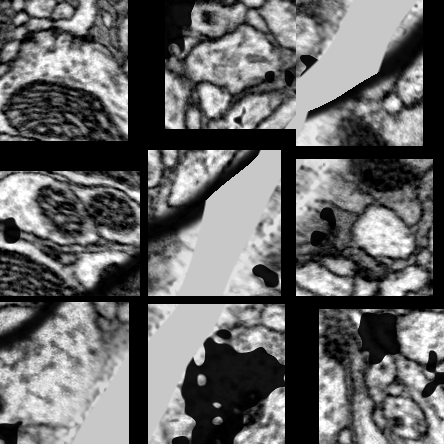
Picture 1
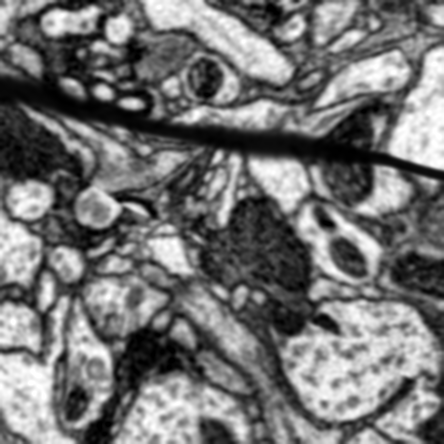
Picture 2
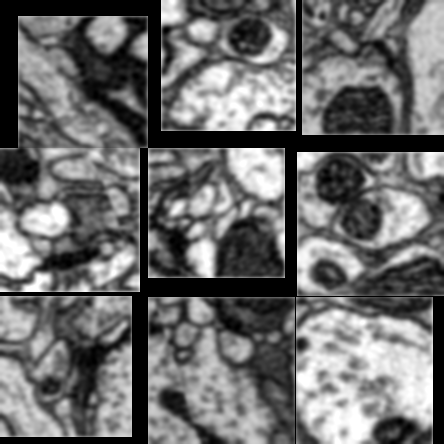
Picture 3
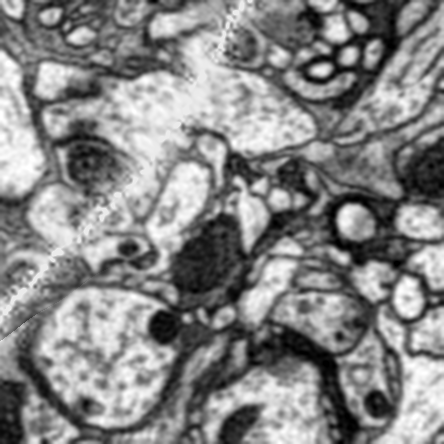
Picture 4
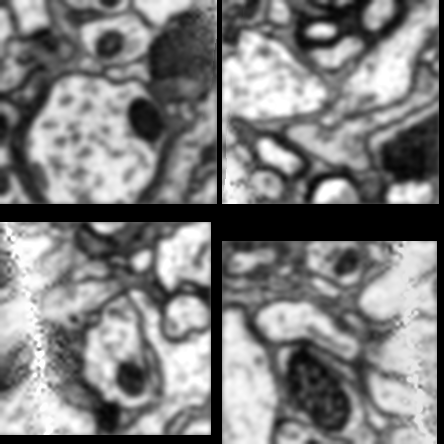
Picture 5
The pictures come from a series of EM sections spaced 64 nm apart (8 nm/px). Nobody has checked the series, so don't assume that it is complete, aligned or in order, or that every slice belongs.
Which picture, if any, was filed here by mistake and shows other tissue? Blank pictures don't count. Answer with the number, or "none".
none

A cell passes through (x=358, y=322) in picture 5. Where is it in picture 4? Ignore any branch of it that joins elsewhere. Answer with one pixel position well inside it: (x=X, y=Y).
(x=103, y=58)

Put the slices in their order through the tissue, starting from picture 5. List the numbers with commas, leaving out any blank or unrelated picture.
5, 2, 4, 3, 1

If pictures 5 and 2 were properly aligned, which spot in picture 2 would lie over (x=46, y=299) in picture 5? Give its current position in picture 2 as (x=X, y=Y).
(x=144, y=293)

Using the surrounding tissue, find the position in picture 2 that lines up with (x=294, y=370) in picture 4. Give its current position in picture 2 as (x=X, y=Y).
(x=150, y=366)

